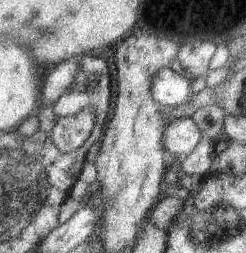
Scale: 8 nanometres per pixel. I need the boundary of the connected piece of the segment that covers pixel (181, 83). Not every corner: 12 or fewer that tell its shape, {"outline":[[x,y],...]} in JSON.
{"outline":[[165,68],[153,80],[153,95],[165,107],[194,96],[192,78]]}

